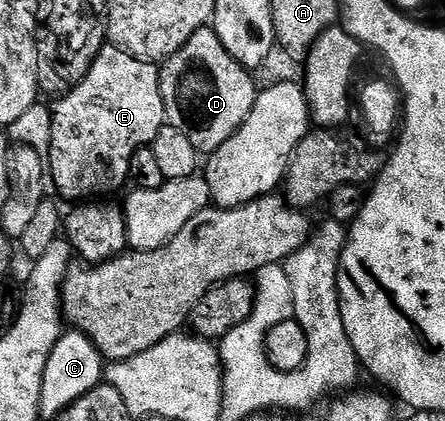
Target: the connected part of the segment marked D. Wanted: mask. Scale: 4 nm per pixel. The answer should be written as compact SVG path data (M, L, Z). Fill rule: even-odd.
M214 29L193 32L172 58L162 63L159 71L161 100L167 113L166 125L177 128L197 148L200 155L210 156L249 116L255 103L257 87L247 67L241 65L221 44Z

